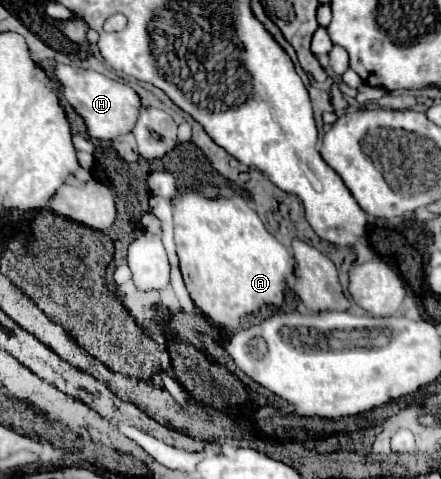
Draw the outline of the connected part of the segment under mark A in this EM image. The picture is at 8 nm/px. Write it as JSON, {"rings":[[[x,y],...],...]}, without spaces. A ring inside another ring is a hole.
{"rings":[[[177,187],[171,207],[181,273],[185,279],[185,287],[197,309],[201,309],[207,317],[211,317],[215,323],[223,327],[237,327],[241,317],[257,311],[261,305],[279,307],[283,303],[283,279],[291,279],[295,261],[291,253],[265,229],[259,215],[249,207],[249,203],[243,197],[205,197],[199,189]]]}

